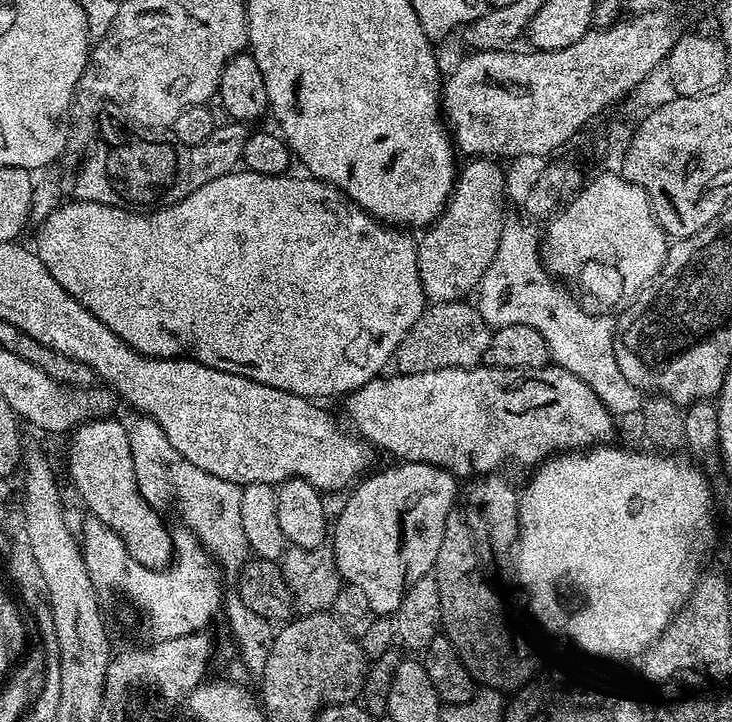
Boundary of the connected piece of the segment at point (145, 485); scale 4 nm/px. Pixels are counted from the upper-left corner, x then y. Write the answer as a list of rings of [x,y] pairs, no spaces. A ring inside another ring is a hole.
[[[140,418],[136,425],[131,425],[128,437],[136,467],[136,481],[143,496],[149,502],[156,502],[159,496],[164,500],[173,496],[184,515],[183,523],[191,528],[206,551],[215,557],[219,567],[224,570],[239,569],[250,556],[246,530],[242,530],[241,485],[226,482],[206,470],[198,470],[198,466],[185,460],[178,450],[174,450],[174,446],[170,446],[158,422]]]

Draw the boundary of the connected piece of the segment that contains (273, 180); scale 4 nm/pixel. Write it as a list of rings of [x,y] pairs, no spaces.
[[[233,170],[222,178],[214,178],[214,182],[206,182],[206,186],[198,186],[194,194],[176,204],[165,204],[163,208],[145,212],[73,199],[72,204],[64,202],[57,206],[39,225],[40,233],[36,236],[34,251],[46,270],[54,274],[62,290],[69,292],[83,308],[94,314],[94,318],[98,318],[98,322],[110,326],[110,330],[114,330],[122,342],[143,356],[158,356],[162,360],[187,357],[214,370],[245,376],[295,396],[344,398],[349,392],[366,386],[366,382],[375,380],[387,369],[384,368],[387,364],[389,367],[402,338],[406,338],[410,326],[418,322],[425,310],[426,297],[416,257],[418,244],[415,239],[403,236],[408,235],[403,231],[369,216],[333,184],[304,174],[292,175],[267,176],[247,170]]]

